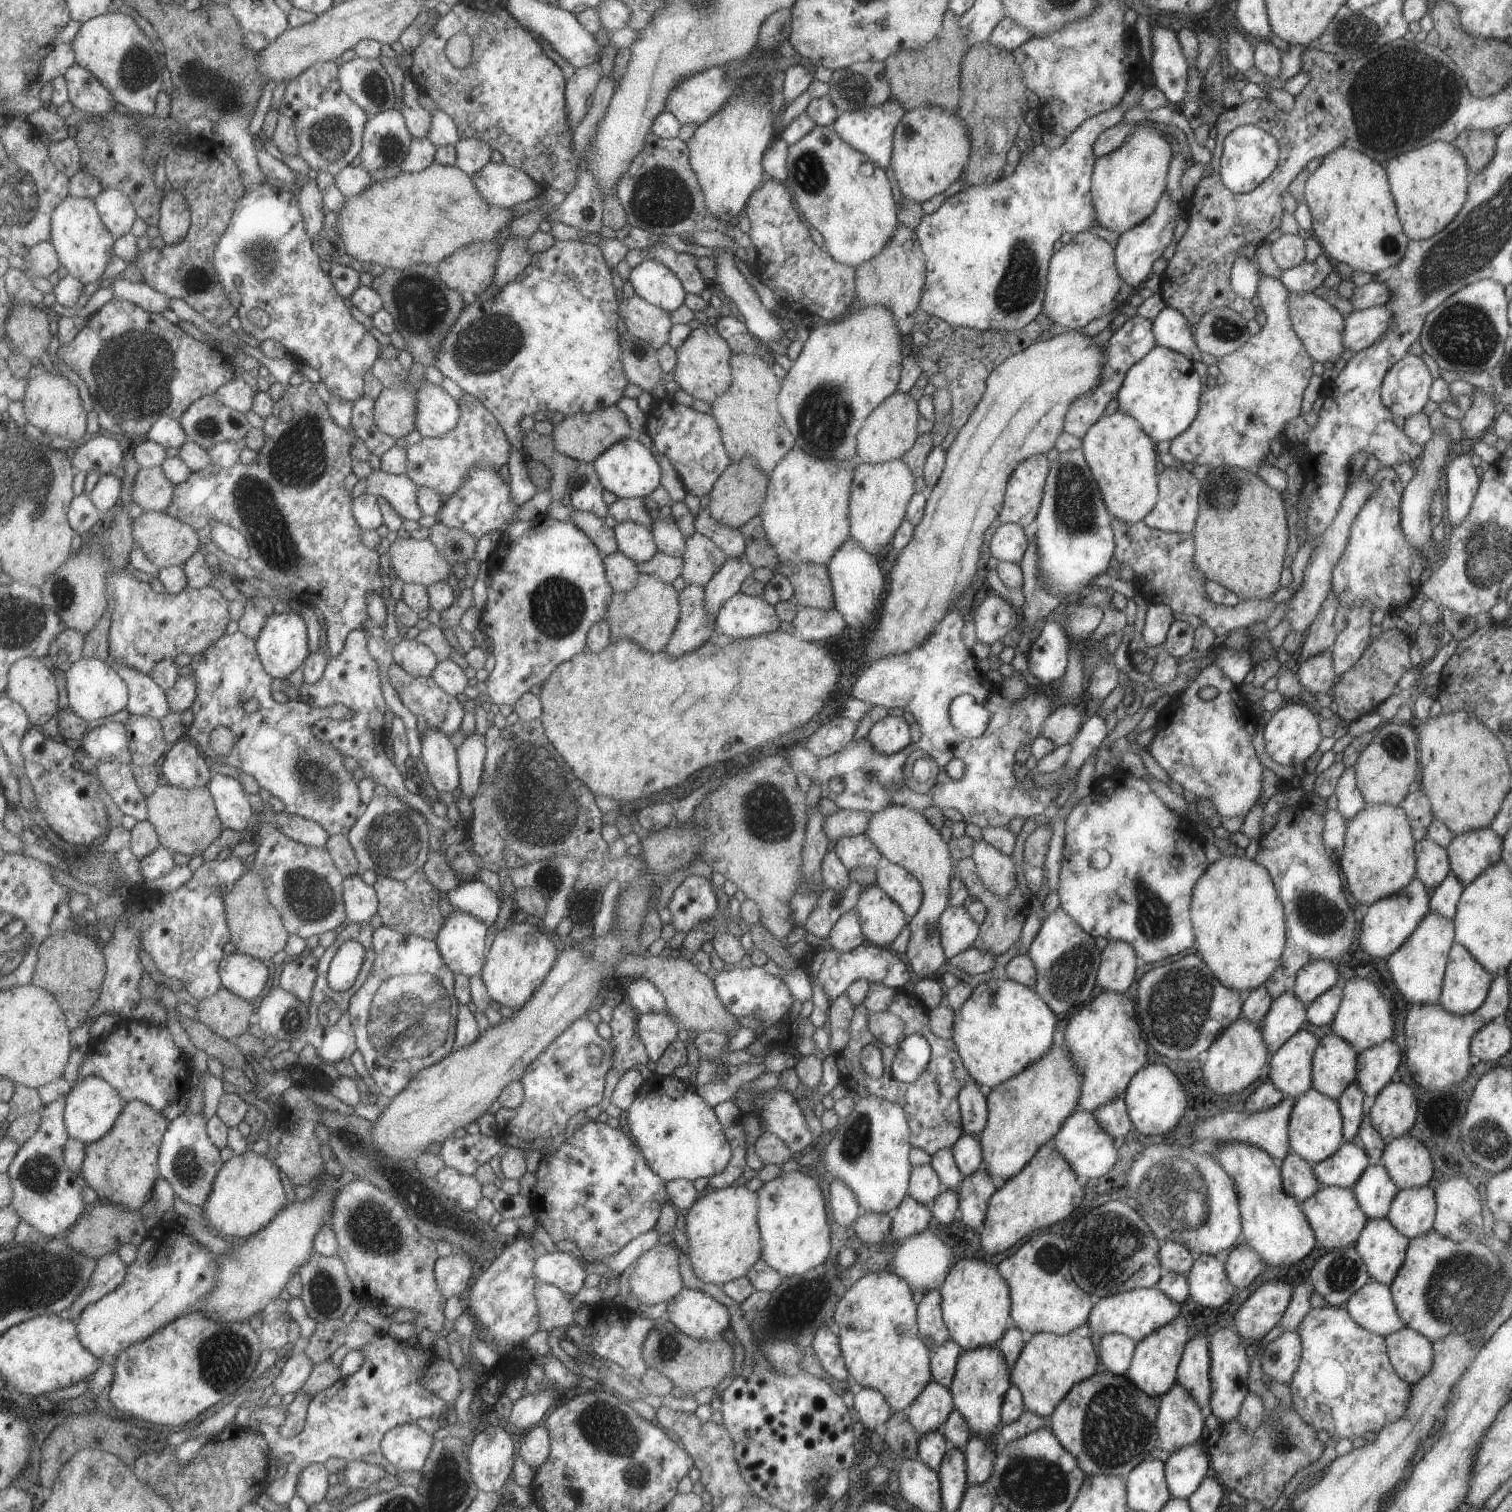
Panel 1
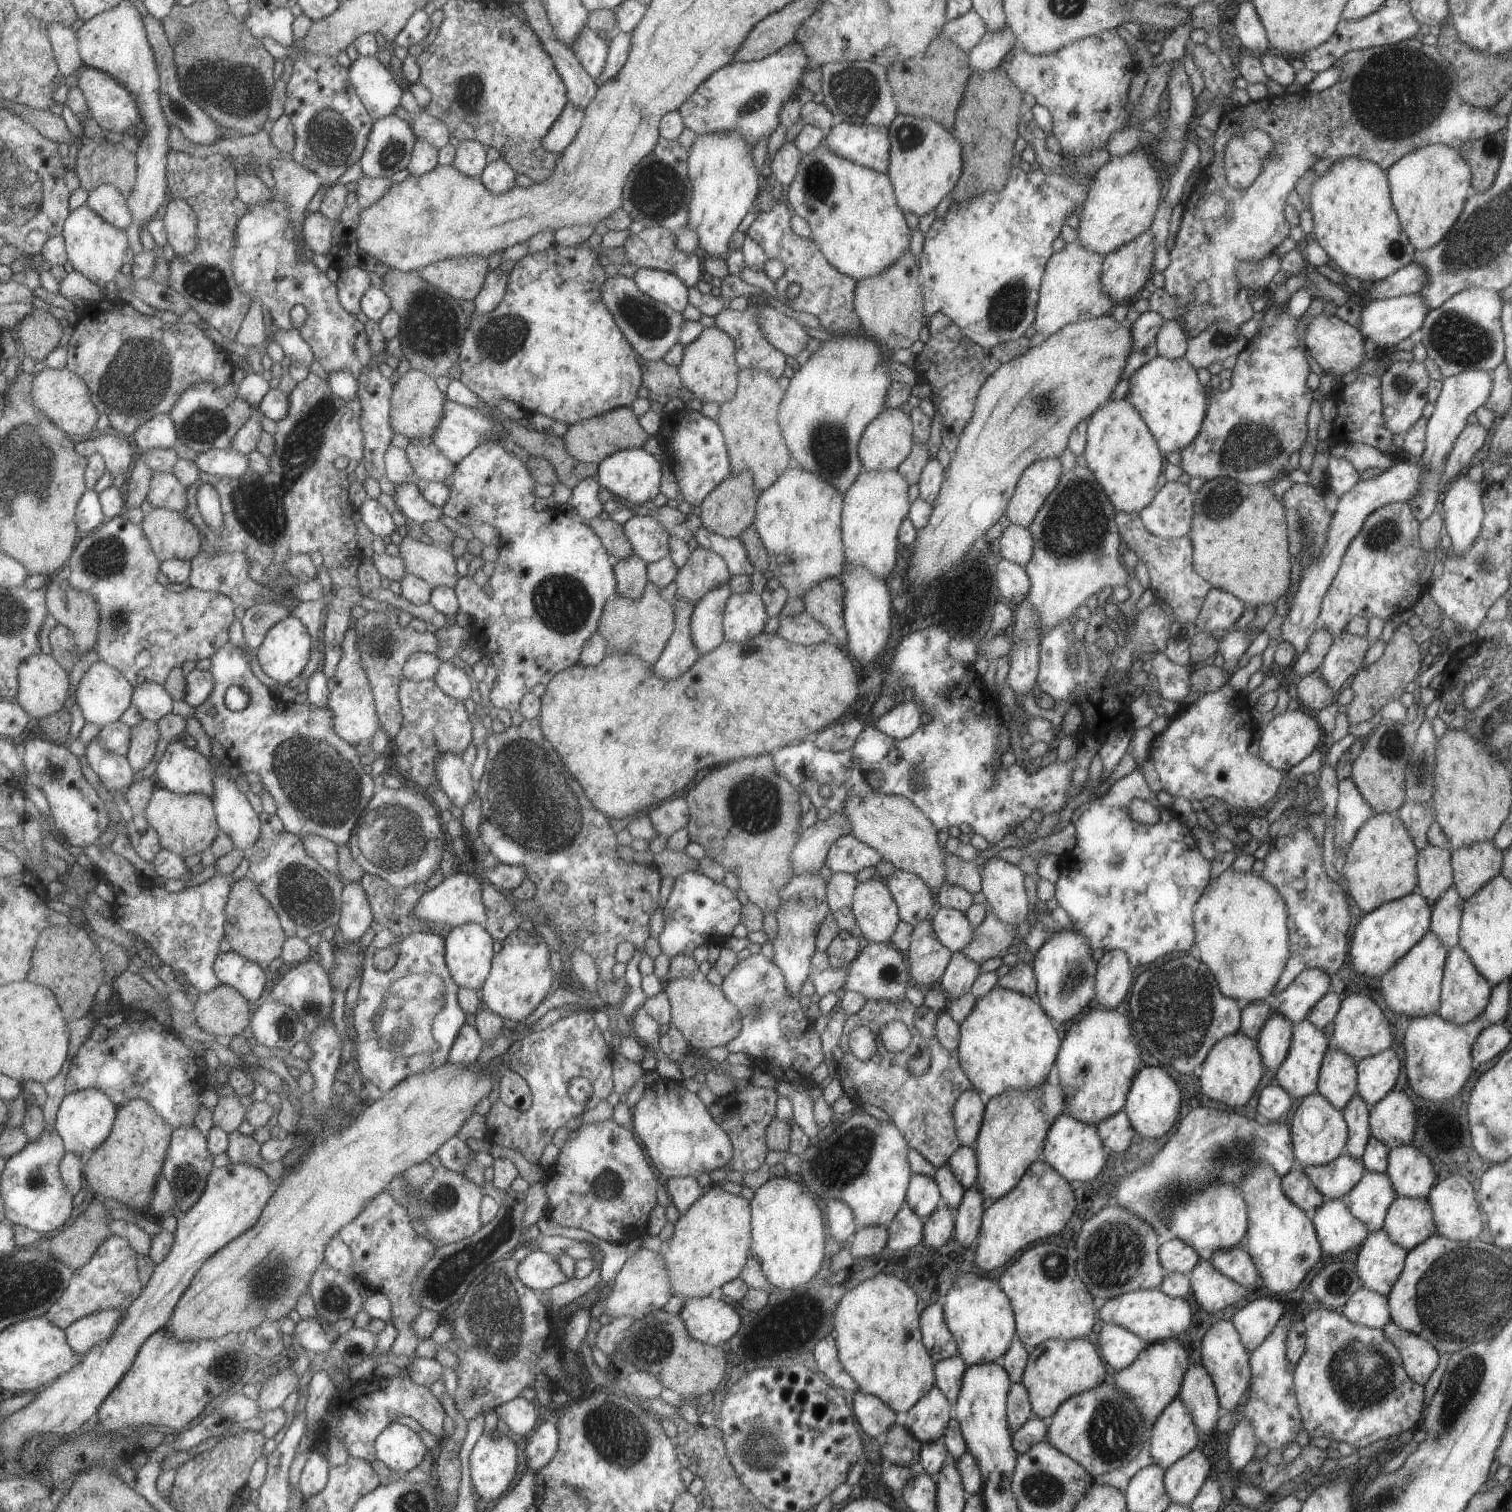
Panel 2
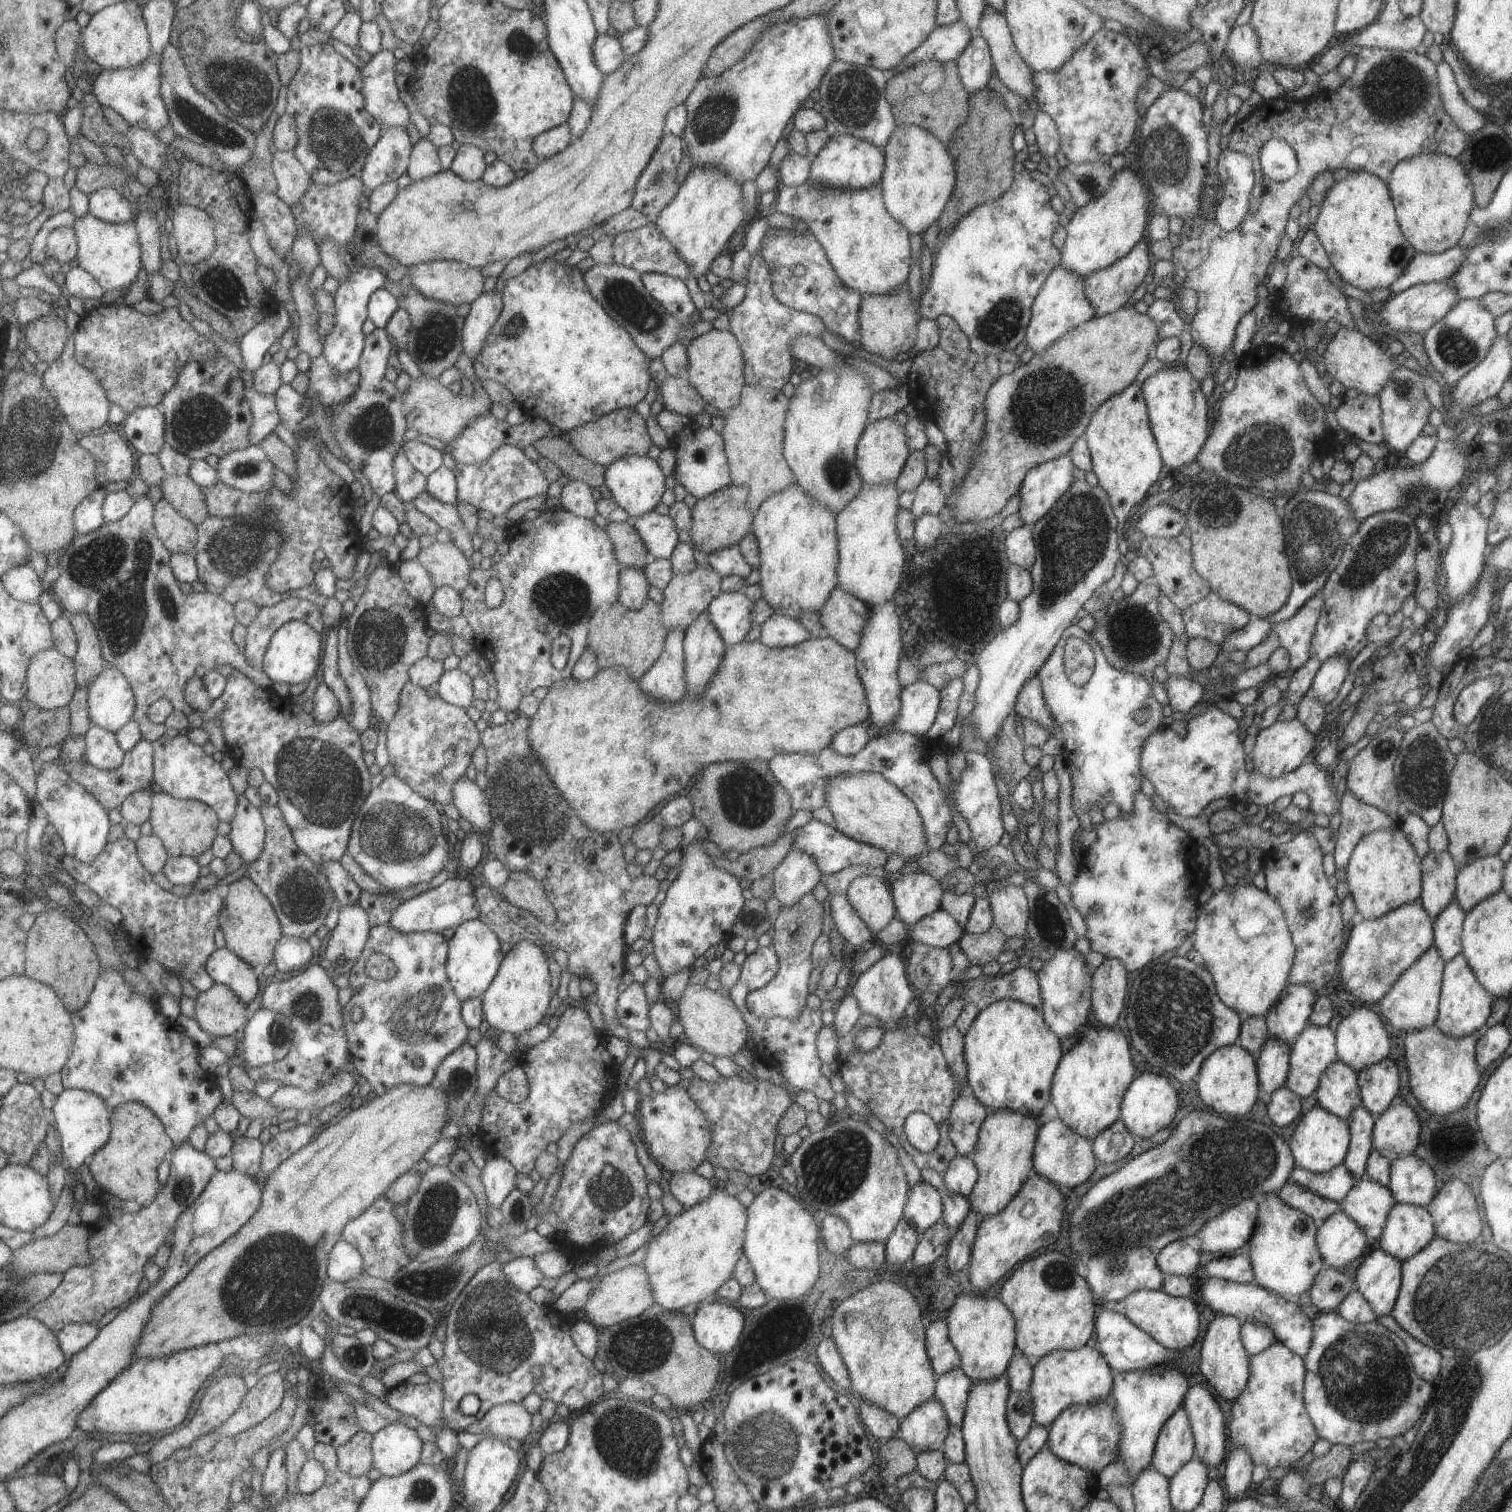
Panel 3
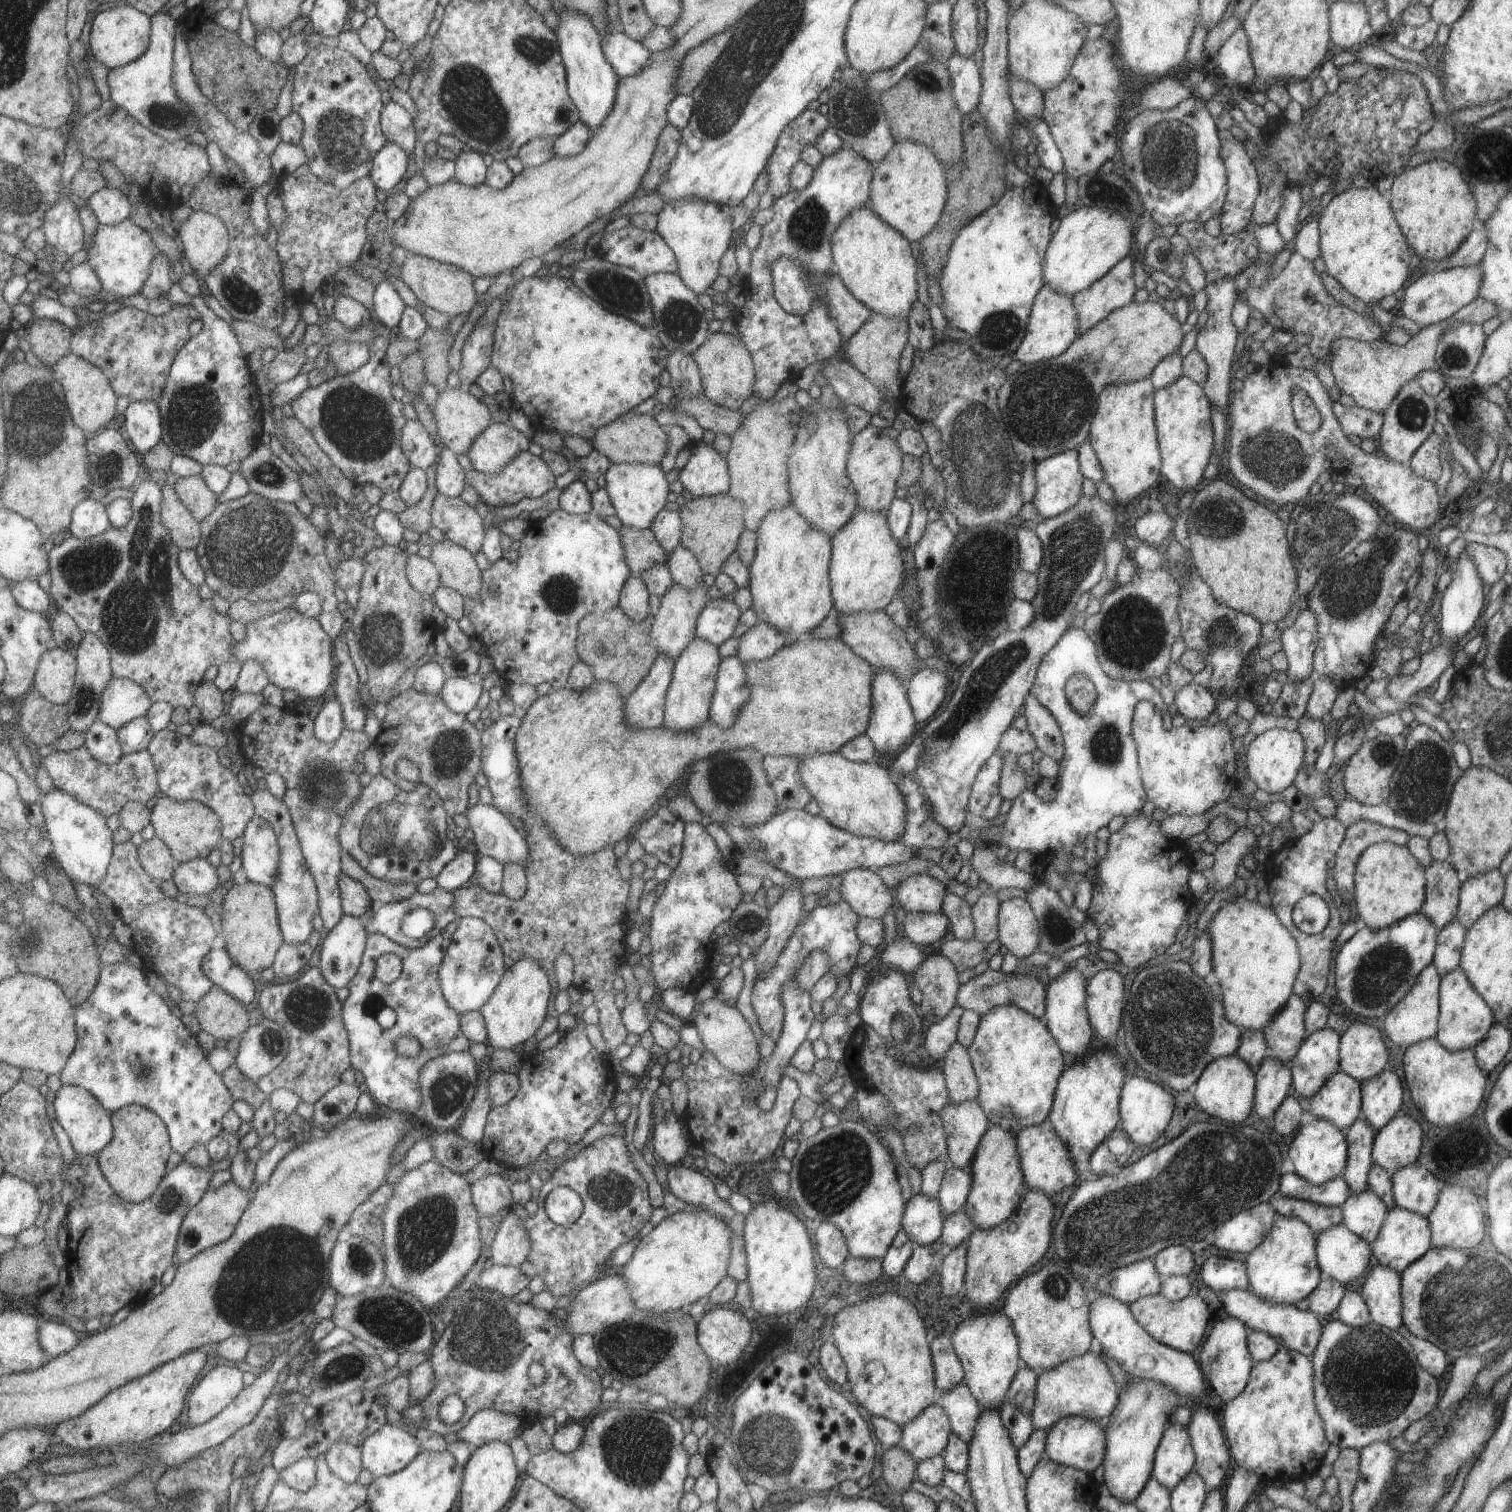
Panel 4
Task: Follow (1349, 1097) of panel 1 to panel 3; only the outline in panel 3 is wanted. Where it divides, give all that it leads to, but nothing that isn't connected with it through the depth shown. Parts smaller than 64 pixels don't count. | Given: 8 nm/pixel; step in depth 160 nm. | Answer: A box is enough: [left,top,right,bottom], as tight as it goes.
[1342,1105,1374,1180]

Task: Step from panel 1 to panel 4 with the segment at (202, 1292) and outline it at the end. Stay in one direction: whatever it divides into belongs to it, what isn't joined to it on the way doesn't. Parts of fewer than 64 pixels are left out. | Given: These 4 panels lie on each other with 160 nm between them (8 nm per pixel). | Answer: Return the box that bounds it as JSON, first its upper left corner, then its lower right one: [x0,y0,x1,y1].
[40,1321,79,1358]

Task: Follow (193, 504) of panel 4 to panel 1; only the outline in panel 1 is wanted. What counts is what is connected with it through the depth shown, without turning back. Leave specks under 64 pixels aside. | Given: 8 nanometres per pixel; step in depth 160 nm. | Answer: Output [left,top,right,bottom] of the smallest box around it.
[133,467,175,512]

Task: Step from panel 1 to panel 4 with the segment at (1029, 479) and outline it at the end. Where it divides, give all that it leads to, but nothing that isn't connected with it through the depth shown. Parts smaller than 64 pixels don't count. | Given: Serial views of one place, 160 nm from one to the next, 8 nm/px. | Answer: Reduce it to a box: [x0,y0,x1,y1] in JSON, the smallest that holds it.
[1030,449,1084,519]

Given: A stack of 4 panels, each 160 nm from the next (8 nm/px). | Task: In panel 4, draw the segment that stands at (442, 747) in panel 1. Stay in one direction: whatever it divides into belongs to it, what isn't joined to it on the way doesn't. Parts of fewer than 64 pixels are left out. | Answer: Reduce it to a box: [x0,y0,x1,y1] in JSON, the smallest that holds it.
[464,801,527,866]

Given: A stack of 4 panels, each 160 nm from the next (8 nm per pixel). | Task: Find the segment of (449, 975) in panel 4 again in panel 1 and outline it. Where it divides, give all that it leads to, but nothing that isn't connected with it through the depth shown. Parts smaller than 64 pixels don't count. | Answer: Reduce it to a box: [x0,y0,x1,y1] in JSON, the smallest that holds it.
[434,910,487,978]

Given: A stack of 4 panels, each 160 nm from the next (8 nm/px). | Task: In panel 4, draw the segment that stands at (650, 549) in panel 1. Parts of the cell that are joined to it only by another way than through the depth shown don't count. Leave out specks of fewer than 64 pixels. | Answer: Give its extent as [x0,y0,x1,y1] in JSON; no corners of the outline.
[648,509,682,555]

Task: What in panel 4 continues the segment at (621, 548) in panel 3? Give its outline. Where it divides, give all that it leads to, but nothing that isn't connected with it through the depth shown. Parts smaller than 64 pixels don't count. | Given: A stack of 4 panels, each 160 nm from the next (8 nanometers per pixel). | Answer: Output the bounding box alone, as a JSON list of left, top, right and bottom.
[618,524,668,575]

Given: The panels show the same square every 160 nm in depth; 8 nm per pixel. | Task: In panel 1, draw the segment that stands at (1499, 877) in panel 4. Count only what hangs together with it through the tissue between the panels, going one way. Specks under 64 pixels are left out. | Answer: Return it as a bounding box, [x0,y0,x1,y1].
[1446,827,1502,886]

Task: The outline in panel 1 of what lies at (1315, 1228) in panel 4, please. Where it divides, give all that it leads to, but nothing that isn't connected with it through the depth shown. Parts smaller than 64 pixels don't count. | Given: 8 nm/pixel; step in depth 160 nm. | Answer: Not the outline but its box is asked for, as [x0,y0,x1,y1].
[1278,1151,1321,1202]

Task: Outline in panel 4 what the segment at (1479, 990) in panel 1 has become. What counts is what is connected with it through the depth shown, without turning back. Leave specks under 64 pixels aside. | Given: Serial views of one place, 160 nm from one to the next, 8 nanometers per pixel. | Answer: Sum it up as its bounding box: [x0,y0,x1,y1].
[1435,967,1494,1051]

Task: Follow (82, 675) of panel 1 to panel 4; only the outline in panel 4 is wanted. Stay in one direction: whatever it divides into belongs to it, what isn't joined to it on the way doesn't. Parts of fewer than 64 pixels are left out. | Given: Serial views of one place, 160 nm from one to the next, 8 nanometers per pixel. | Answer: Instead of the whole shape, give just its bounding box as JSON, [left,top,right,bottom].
[99,677,153,730]

